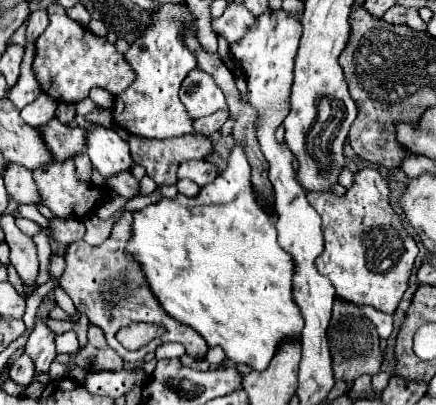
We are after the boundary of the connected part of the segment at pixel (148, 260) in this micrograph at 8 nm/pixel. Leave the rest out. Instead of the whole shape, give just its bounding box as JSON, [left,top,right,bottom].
[126,140,304,370]

